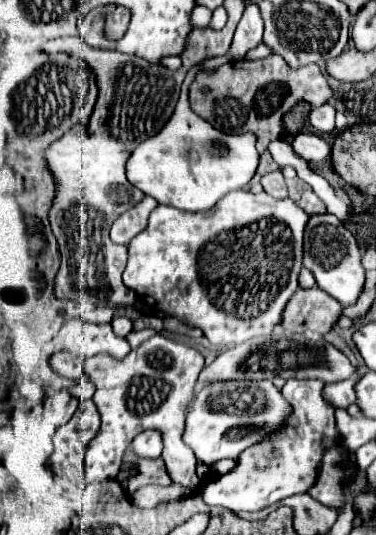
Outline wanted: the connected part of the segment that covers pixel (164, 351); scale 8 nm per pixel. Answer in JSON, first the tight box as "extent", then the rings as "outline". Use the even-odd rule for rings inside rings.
{"extent":[49,333,205,494],"outline":[[[157,333],[149,341],[131,349],[129,355],[123,359],[115,359],[107,353],[79,359],[77,355],[69,351],[59,351],[51,355],[49,365],[55,373],[59,373],[65,379],[79,381],[83,375],[87,375],[91,383],[95,385],[93,403],[99,411],[101,427],[85,451],[87,494],[92,494],[92,489],[97,492],[103,483],[117,477],[127,445],[137,433],[147,431],[147,429],[161,433],[161,439],[163,439],[161,459],[165,463],[165,469],[171,481],[187,489],[195,489],[201,483],[195,473],[197,461],[195,461],[193,451],[189,451],[189,447],[181,443],[185,413],[193,401],[197,377],[205,365],[203,355],[199,351],[187,345],[175,343],[163,333]]]}

